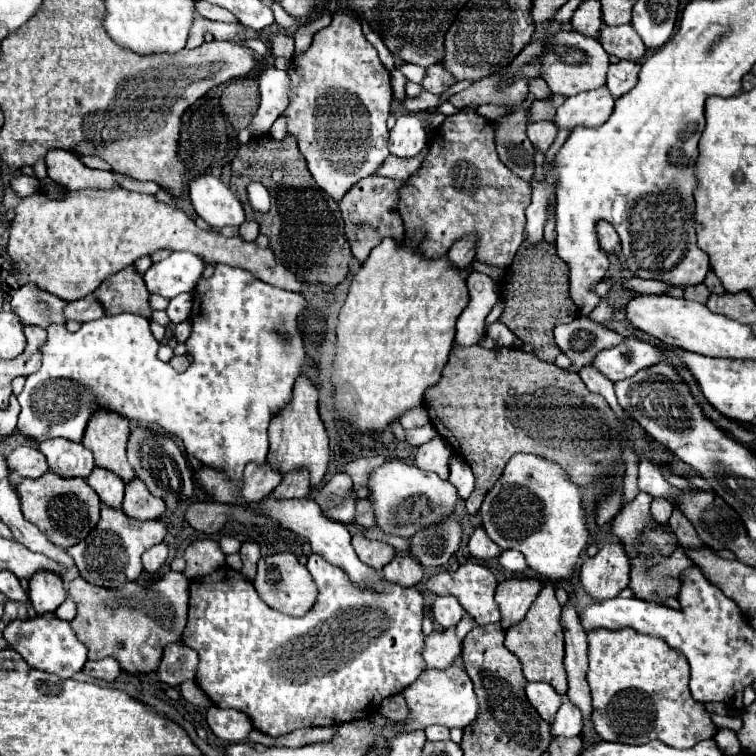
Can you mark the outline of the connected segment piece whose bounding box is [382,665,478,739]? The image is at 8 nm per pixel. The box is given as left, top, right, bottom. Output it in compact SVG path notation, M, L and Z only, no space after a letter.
M448 667L444 671L422 671L422 675L402 691L408 707L410 707L410 719L406 723L400 723L398 727L384 727L382 735L384 739L388 739L394 731L406 729L426 729L428 725L444 725L448 729L458 727L464 729L468 725L474 723L476 715L478 715L478 703L476 703L476 693L472 689L472 681L468 677L468 673L462 667Z

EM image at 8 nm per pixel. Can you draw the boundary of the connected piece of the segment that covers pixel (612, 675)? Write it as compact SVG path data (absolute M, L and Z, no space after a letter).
M618 629L618 631L592 631L588 635L588 659L590 667L586 673L590 691L592 691L592 721L594 729L600 739L616 741L616 743L630 743L642 745L652 739L658 739L676 749L690 749L698 741L712 739L718 727L710 721L708 711L702 703L694 701L688 689L690 669L686 659L670 649L662 639L640 635L632 629Z

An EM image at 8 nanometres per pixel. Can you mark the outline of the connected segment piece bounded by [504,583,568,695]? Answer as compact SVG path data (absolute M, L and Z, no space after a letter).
M546 583L544 589L534 599L532 607L528 609L526 617L518 625L506 631L504 645L510 653L514 653L520 659L526 681L546 681L560 695L564 695L568 691L568 685L566 685L566 671L564 671L564 633L560 627L560 613L562 607L554 595L554 585Z

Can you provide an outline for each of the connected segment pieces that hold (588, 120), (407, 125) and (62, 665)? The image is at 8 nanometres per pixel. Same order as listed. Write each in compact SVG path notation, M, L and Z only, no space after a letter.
M598 87L586 93L578 93L568 97L558 109L554 125L558 129L574 129L574 127L600 127L606 123L614 109L614 99L608 87Z
M402 113L396 119L394 129L390 129L388 147L396 157L414 157L426 145L428 133L418 117L418 113Z
M54 613L38 615L34 619L26 619L26 621L14 621L4 629L4 637L6 637L8 645L14 651L18 651L30 667L46 671L46 673L56 673L60 679L70 679L88 661L88 657L86 657L88 651L86 651L84 643L80 643L78 637L74 635L74 631L70 629L70 625L62 619L58 619Z

